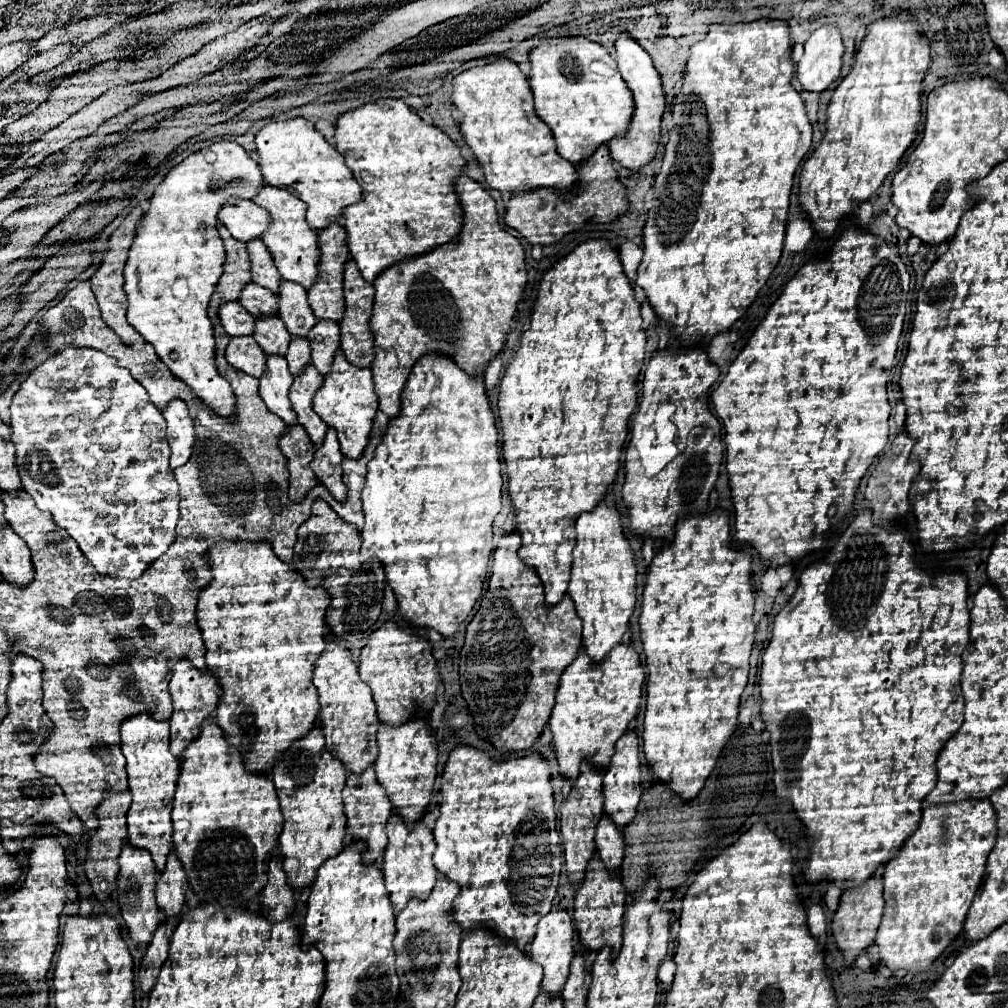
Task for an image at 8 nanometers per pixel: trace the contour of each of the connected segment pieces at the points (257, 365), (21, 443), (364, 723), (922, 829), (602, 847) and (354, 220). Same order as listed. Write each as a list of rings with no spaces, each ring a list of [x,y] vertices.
[[[231,337],[231,343],[225,353],[227,361],[231,367],[251,375],[251,377],[261,377],[265,371],[265,353],[257,345],[253,337]]]
[[[63,349],[61,353],[53,355],[49,361],[39,365],[25,379],[25,383],[21,385],[19,393],[11,403],[11,431],[13,431],[11,441],[17,449],[17,469],[21,475],[23,489],[35,499],[41,511],[51,513],[57,527],[65,529],[77,541],[79,549],[91,561],[91,565],[99,575],[115,579],[137,579],[175,541],[177,537],[175,527],[179,521],[179,487],[173,477],[173,471],[169,469],[169,443],[165,435],[165,419],[161,411],[149,401],[145,389],[131,377],[129,369],[119,367],[113,357],[107,357],[97,349]]]
[[[329,641],[325,651],[317,659],[313,673],[313,685],[317,687],[321,713],[319,725],[323,729],[325,745],[329,753],[339,759],[347,771],[363,773],[365,767],[371,767],[377,761],[377,729],[379,719],[375,713],[375,701],[371,697],[369,685],[365,685],[357,673],[351,651],[343,649],[339,641]]]
[[[989,799],[975,801],[957,801],[943,805],[927,805],[923,809],[919,829],[905,841],[895,859],[885,865],[883,883],[885,883],[885,911],[883,921],[877,929],[877,947],[879,957],[891,973],[897,971],[927,971],[933,961],[957,939],[963,931],[965,915],[969,905],[983,881],[987,857],[995,845],[997,837],[997,817]]]
[[[603,815],[597,825],[595,843],[597,843],[597,855],[605,863],[605,867],[609,867],[609,873],[619,873],[625,843],[623,843],[621,831],[607,815]]]
[[[389,99],[389,109],[381,109],[369,103],[361,109],[345,113],[335,125],[335,149],[345,157],[355,181],[363,187],[363,199],[349,205],[343,213],[343,225],[347,229],[347,245],[353,261],[357,263],[365,281],[375,281],[379,273],[393,267],[403,259],[425,255],[439,245],[449,243],[463,225],[463,209],[455,193],[455,181],[467,159],[459,153],[457,145],[433,125],[421,121],[401,99]]]

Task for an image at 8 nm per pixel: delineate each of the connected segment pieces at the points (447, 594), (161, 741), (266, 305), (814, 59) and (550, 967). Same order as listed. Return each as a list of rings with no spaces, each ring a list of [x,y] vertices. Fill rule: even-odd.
[[[429,353],[417,361],[413,367],[409,381],[405,385],[405,391],[401,395],[401,413],[391,419],[389,429],[381,441],[381,445],[375,451],[375,459],[369,461],[369,471],[367,471],[367,481],[361,493],[363,499],[363,513],[365,513],[365,527],[361,531],[361,563],[371,563],[379,561],[385,569],[385,579],[387,585],[393,589],[399,605],[401,617],[411,623],[413,627],[427,627],[435,629],[443,637],[453,637],[457,627],[465,623],[477,605],[477,601],[483,595],[483,581],[487,577],[487,565],[489,565],[489,553],[493,551],[493,519],[501,511],[501,485],[503,485],[503,475],[501,475],[501,461],[499,461],[499,447],[497,447],[497,427],[495,427],[495,417],[489,407],[489,399],[485,395],[483,387],[483,377],[469,377],[463,373],[453,359],[449,357],[439,357],[435,353]]]
[[[147,713],[129,717],[121,725],[121,749],[127,757],[129,791],[133,795],[133,805],[127,813],[129,843],[137,849],[149,851],[157,871],[161,871],[165,869],[165,857],[171,851],[171,807],[177,777],[181,773],[179,759],[169,751],[169,721],[155,721]]]
[[[249,283],[241,291],[239,303],[253,315],[253,317],[277,317],[277,295],[261,285]]]
[[[835,25],[819,27],[805,43],[797,77],[805,91],[821,93],[841,77],[843,41]]]
[[[559,909],[559,911],[551,911],[549,915],[541,917],[539,927],[537,927],[537,935],[531,943],[531,959],[543,967],[545,977],[543,977],[541,991],[547,993],[549,997],[557,997],[561,993],[567,977],[569,977],[569,963],[575,955],[573,937],[575,937],[575,929],[573,929],[571,915],[567,911]]]

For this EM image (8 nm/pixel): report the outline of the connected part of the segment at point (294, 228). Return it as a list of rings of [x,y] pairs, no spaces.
[[[265,185],[253,201],[257,205],[265,207],[273,217],[271,227],[263,235],[263,243],[269,247],[281,277],[285,281],[293,281],[293,283],[303,285],[305,289],[311,289],[319,275],[317,265],[319,265],[321,253],[319,253],[319,237],[305,221],[305,213],[307,213],[305,203],[301,199],[297,199],[295,195],[291,195],[287,189],[277,189],[271,185]]]

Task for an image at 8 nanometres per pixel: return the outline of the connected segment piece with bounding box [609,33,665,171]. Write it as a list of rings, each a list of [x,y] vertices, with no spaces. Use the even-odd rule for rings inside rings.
[[[621,33],[621,37],[615,43],[615,59],[617,59],[623,79],[627,81],[627,87],[633,91],[635,115],[633,115],[627,137],[611,141],[609,151],[611,151],[613,161],[619,163],[621,167],[625,167],[629,171],[641,171],[641,167],[645,167],[649,161],[653,161],[653,157],[657,153],[659,133],[661,133],[661,117],[665,111],[665,93],[661,87],[661,77],[659,77],[657,69],[653,67],[649,53],[635,39],[631,39],[627,33]]]

